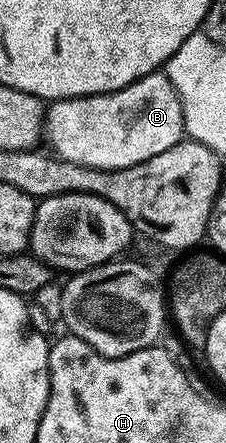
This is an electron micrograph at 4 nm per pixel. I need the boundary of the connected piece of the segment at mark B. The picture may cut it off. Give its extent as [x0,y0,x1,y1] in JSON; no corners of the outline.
[42,70,185,171]

